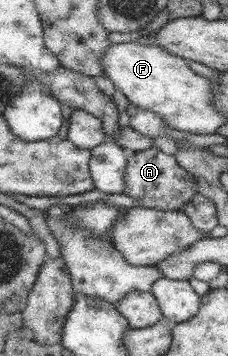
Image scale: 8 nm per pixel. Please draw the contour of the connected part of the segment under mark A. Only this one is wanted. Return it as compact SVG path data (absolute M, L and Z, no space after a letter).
M154 146L145 151L129 153L126 169L125 195L134 197L138 207L157 208L163 211L184 211L186 205L198 194L196 179L178 165L176 158Z

